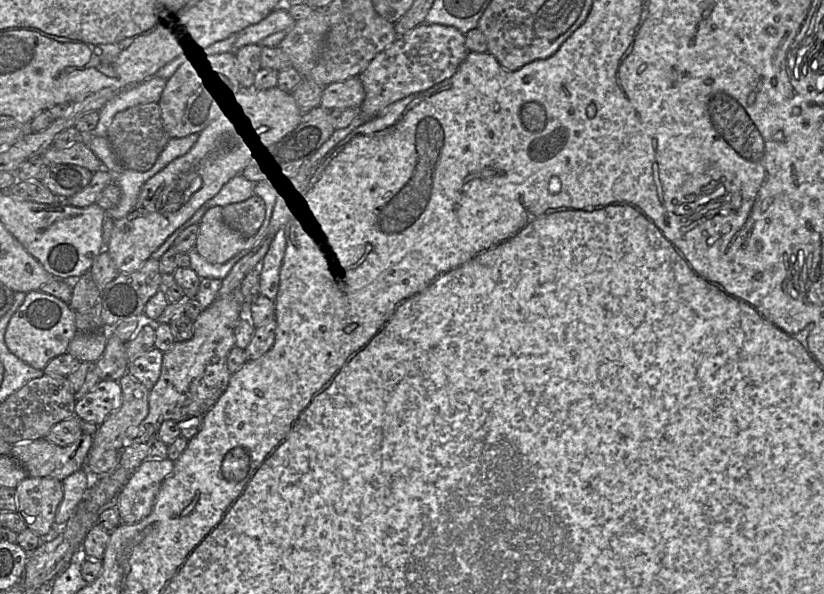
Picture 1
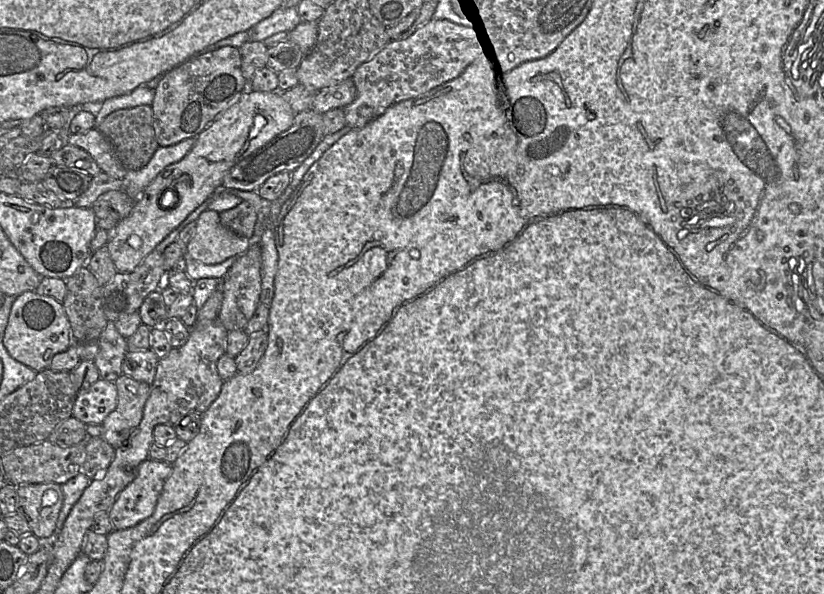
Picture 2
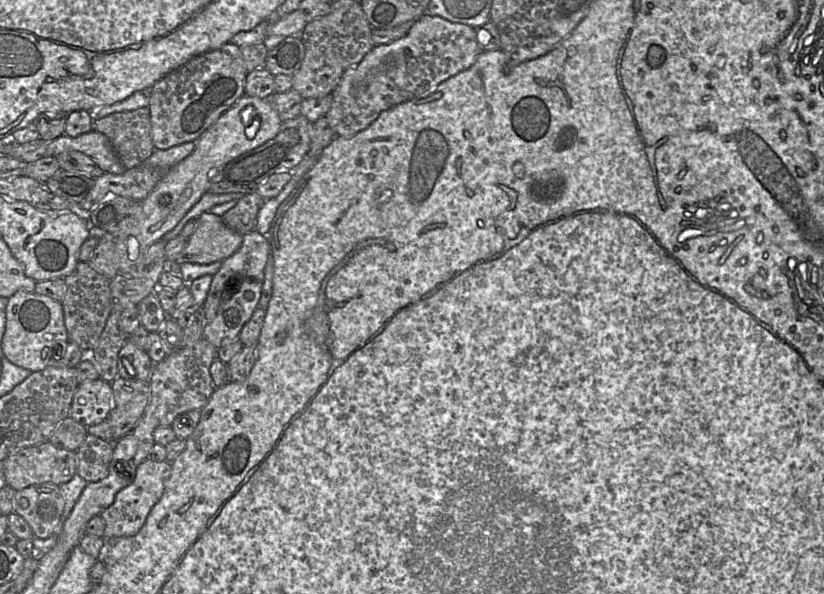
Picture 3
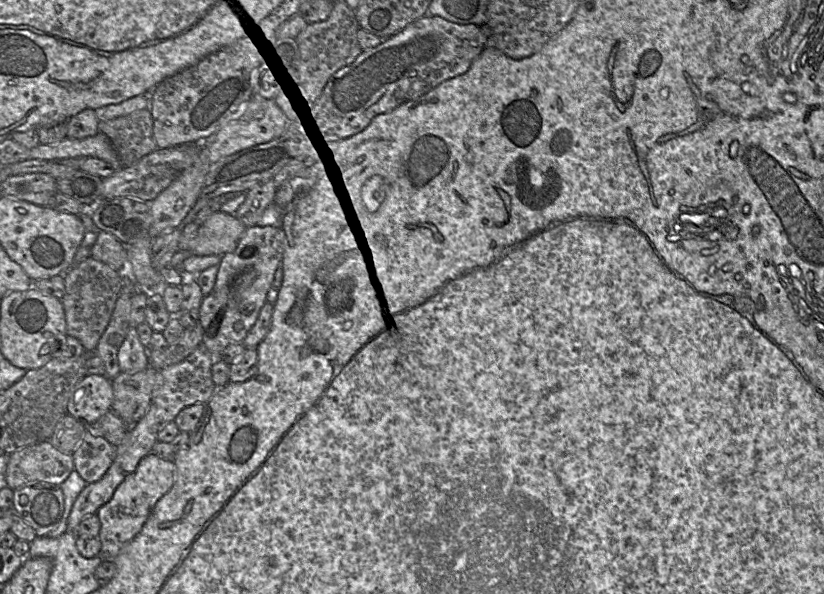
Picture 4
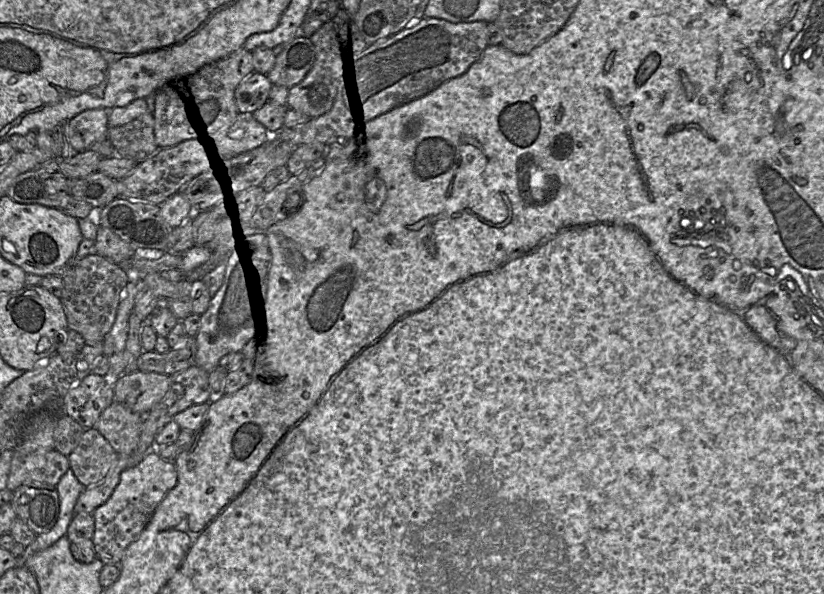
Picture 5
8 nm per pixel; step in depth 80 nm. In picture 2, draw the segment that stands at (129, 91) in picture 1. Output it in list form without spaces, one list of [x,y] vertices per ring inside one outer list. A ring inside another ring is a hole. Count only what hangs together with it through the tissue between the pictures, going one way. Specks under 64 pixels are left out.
[[[141,85],[133,91],[104,100],[95,107],[95,128],[112,112],[120,109],[134,108],[140,105],[152,105],[155,89]]]

